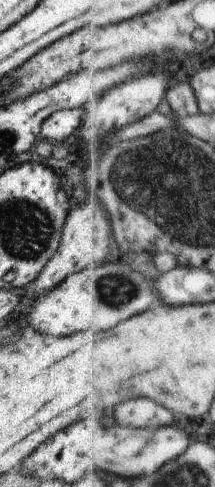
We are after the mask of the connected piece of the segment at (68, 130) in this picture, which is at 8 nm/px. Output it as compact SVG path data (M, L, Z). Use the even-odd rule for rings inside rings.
M84 108L58 110L50 114L41 125L40 139L47 139L52 144L68 143L74 137L82 121Z

